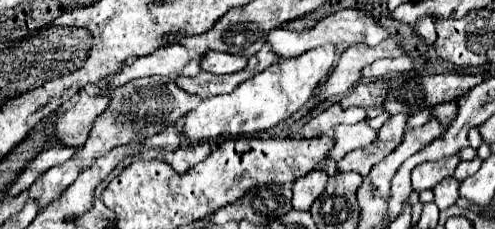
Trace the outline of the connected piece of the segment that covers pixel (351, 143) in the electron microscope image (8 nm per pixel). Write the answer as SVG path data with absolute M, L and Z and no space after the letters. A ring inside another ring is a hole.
M360 121L356 125L336 125L334 127L334 145L332 145L332 149L330 149L330 153L328 153L326 159L332 159L334 157L334 159L340 161L348 151L360 149L360 147L372 143L374 137L376 137L376 129L370 129L366 121ZM338 129L360 129L360 131L364 131L364 135L354 135L354 137L342 139L342 137L336 137L336 131Z

